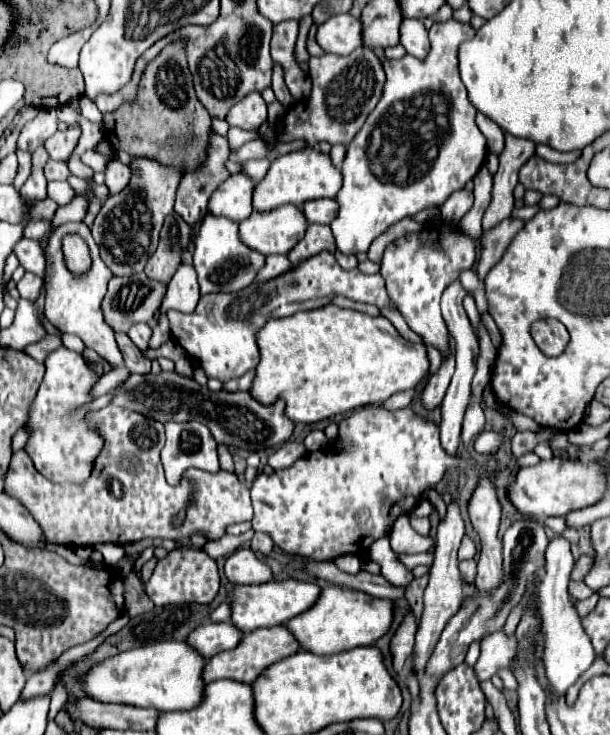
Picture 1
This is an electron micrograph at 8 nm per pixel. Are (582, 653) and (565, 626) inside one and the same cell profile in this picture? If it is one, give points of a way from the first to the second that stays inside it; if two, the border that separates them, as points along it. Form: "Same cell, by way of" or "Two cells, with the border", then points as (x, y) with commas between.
Same cell, by way of (583, 652)

